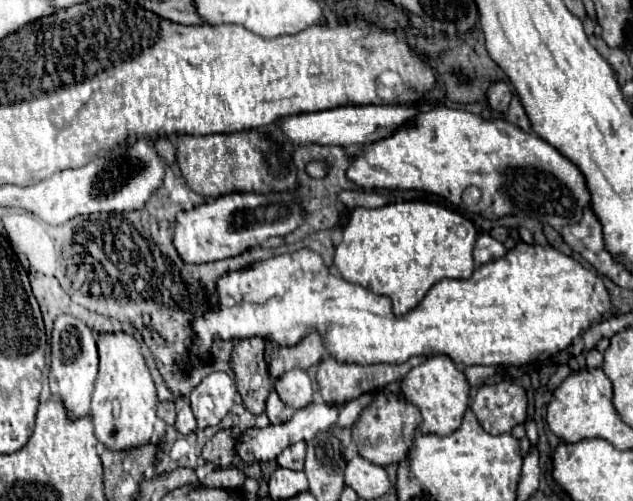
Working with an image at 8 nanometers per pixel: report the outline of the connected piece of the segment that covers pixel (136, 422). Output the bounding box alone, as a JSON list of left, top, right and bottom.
[90,333,156,451]

